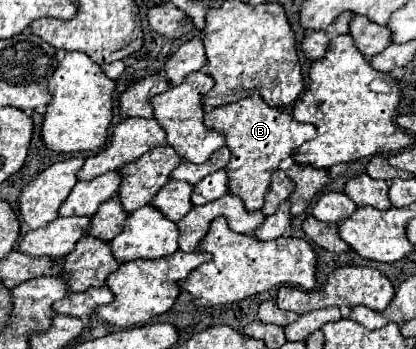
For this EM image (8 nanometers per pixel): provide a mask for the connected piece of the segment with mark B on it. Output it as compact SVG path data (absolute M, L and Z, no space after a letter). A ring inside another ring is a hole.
M258 92L246 96L244 100L210 110L204 122L208 128L224 130L226 146L232 150L232 158L226 166L230 178L230 192L240 196L248 210L262 208L264 196L272 182L272 172L280 168L280 162L284 158L290 158L294 154L294 148L316 136L316 126L300 124L294 120L292 112L264 104Z

